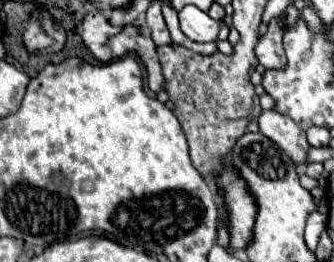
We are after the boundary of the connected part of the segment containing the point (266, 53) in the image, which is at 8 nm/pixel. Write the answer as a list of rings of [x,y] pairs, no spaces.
[[[275,17],[275,19],[271,19],[265,37],[259,39],[259,43],[255,47],[255,53],[257,53],[259,63],[265,69],[283,69],[287,65],[287,57],[285,57],[285,51],[283,51],[283,41],[281,41],[283,33],[285,33],[285,27],[283,27],[281,19]]]

